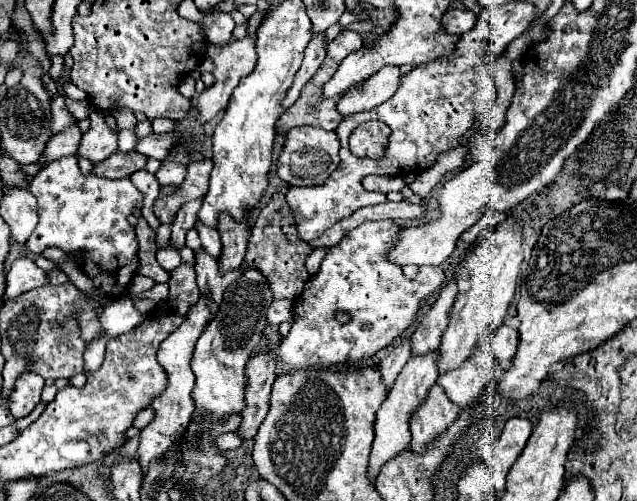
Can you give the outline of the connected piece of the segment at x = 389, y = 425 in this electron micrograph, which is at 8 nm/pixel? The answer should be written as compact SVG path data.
M438 350L428 352L426 356L412 356L406 362L406 368L402 368L402 372L398 374L398 380L394 382L392 390L388 392L388 398L382 402L382 406L376 414L376 424L374 424L376 438L372 444L372 456L370 456L370 468L368 468L368 476L372 482L376 480L380 468L390 458L394 458L396 454L400 454L402 450L408 448L408 444L410 444L410 416L426 400L430 386L436 384L436 378L438 378L436 360L438 360Z

